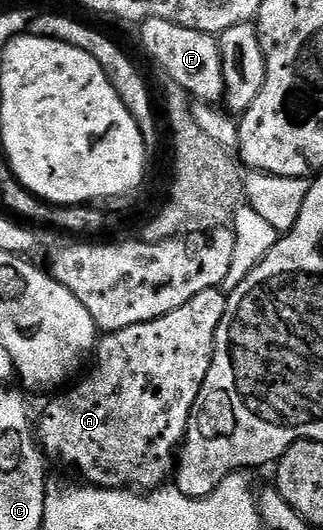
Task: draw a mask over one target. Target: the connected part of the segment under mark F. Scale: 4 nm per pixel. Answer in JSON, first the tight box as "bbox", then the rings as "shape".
{"bbox":[139,18,225,106],"shape":[[[150,18],[139,25],[140,44],[148,51],[148,56],[160,67],[159,71],[169,75],[175,82],[188,91],[193,101],[204,106],[216,106],[225,99],[224,91],[224,59],[220,53],[220,41],[213,33],[190,30],[186,26],[178,26],[174,22],[166,22],[166,18]]]}

